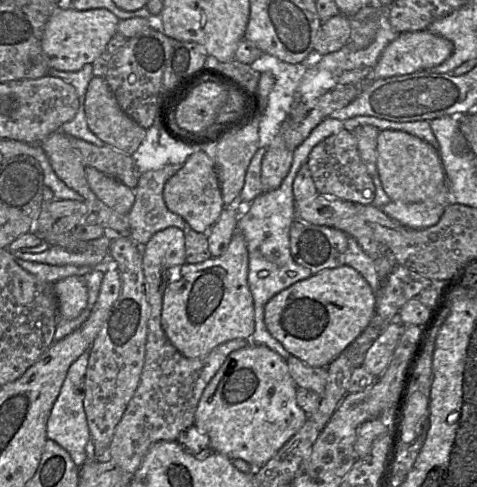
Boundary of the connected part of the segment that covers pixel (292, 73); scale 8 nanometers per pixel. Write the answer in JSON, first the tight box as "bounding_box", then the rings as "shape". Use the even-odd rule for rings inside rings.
{"bounding_box":[249,53,339,148],"shape":[[[265,53],[249,66],[259,73],[270,72],[275,78],[275,84],[268,96],[268,102],[259,123],[259,148],[268,148],[270,146],[278,135],[280,127],[292,106],[317,99],[338,86],[339,75],[335,75],[328,70],[308,68],[303,63],[289,64]]]}

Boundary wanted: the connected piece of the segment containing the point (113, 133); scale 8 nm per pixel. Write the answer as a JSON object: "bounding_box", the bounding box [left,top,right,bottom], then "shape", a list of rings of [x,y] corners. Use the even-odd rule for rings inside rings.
{"bounding_box":[85,76,146,155],"shape":[[[93,76],[85,95],[85,115],[90,131],[113,149],[132,155],[146,135],[146,129],[138,125],[120,108],[105,78]]]}

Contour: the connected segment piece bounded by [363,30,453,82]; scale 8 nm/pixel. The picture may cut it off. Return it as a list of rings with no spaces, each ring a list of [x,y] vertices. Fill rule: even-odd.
[[[428,30],[399,34],[383,50],[377,64],[363,82],[373,82],[392,76],[411,74],[429,69],[444,62],[453,51],[453,43],[446,38],[433,34]]]

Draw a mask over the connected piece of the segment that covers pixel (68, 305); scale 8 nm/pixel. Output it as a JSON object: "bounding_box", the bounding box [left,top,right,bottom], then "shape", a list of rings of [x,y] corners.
{"bounding_box":[52,275,88,319],"shape":[[[72,275],[52,286],[58,302],[59,319],[77,318],[86,308],[88,301],[88,290],[83,276]]]}

